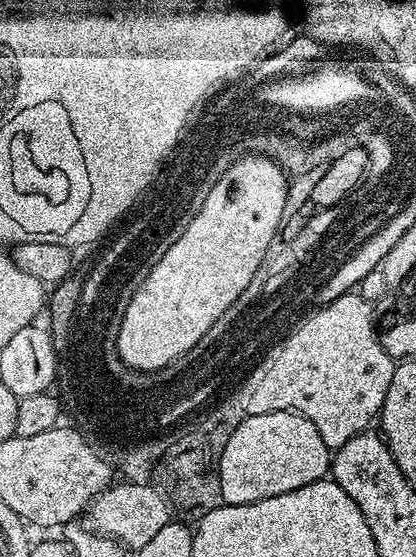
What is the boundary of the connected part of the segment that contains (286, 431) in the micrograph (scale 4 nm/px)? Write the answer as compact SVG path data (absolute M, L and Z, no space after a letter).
M274 412L273 414L246 415L233 430L225 445L225 454L221 454L221 494L224 504L252 504L265 498L273 498L277 494L289 494L289 490L297 490L301 486L309 486L313 482L324 479L328 475L333 459L332 449L325 446L321 434L317 434L317 426L297 412Z

